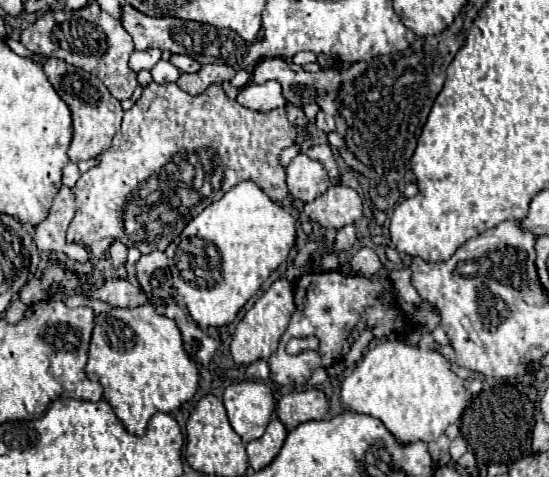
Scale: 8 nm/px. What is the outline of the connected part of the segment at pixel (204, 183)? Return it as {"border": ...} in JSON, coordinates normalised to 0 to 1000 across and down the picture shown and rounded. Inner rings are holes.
{"border":[[[271,174],[260,182],[260,199],[246,220],[228,233],[206,304],[180,325],[184,342],[151,363],[133,392],[140,447],[122,480],[122,505],[151,509],[173,543],[188,543],[209,505],[231,518],[301,526],[370,434],[399,421],[421,392],[446,375],[464,379],[508,426],[526,409],[508,325],[537,291],[541,266],[523,249],[519,224],[490,237],[450,229],[413,208],[403,178],[384,178],[352,203],[319,174]],[[271,392],[286,396],[268,417],[264,405]],[[231,438],[239,438],[250,468],[228,468],[224,447]],[[239,484],[257,497],[257,509],[235,501]]]}

